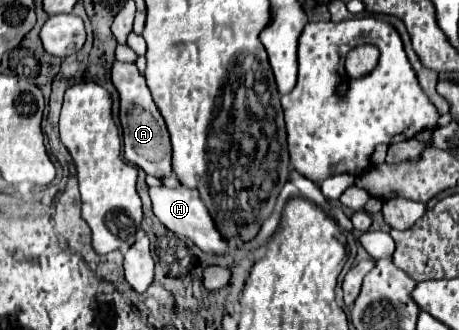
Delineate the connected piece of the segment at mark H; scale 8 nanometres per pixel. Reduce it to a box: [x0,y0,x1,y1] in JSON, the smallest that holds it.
[149,185,227,253]

